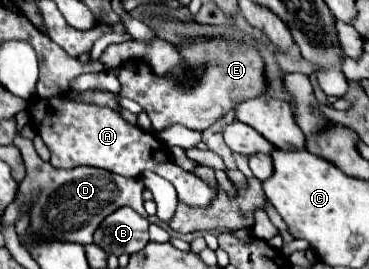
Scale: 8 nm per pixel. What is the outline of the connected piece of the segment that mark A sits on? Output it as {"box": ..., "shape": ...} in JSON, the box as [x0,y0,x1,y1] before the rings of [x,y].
{"box":[29,94,215,206],"shape":[[[57,94],[51,98],[35,96],[29,106],[29,118],[35,126],[37,134],[51,150],[51,164],[55,168],[77,168],[77,166],[95,166],[125,178],[135,178],[143,170],[153,170],[155,174],[169,180],[181,202],[189,206],[207,206],[213,200],[215,190],[209,188],[195,174],[179,168],[171,162],[169,152],[163,142],[159,142],[153,134],[143,132],[137,126],[131,126],[121,118],[119,112],[111,108],[101,108],[95,104],[83,104],[71,100],[67,94]]]}

